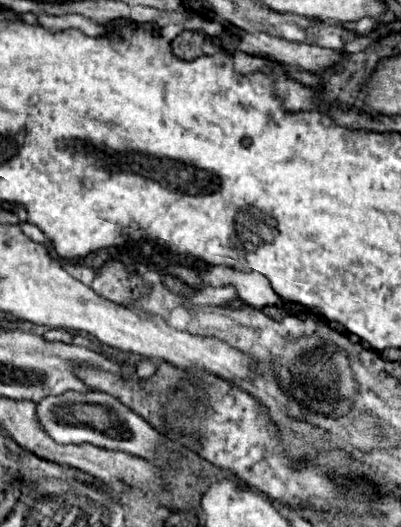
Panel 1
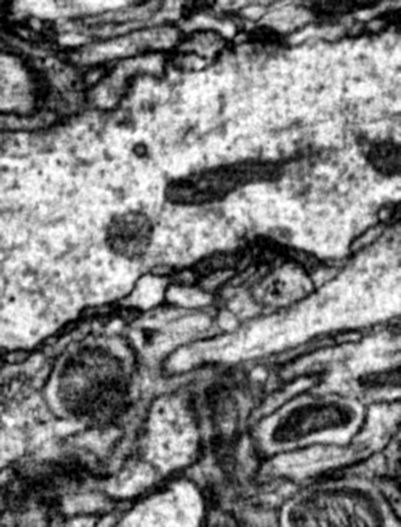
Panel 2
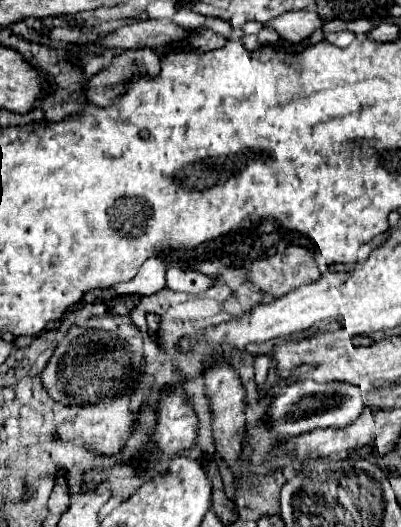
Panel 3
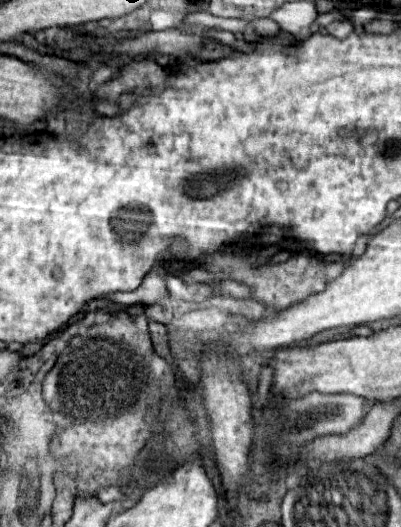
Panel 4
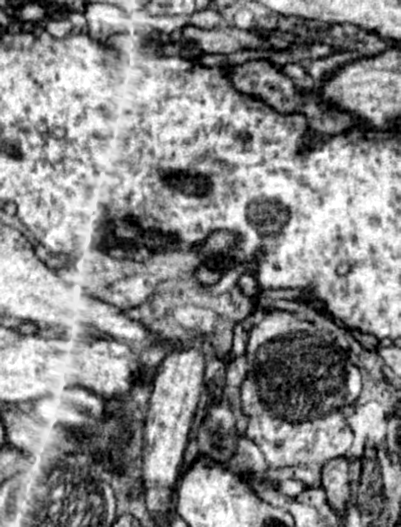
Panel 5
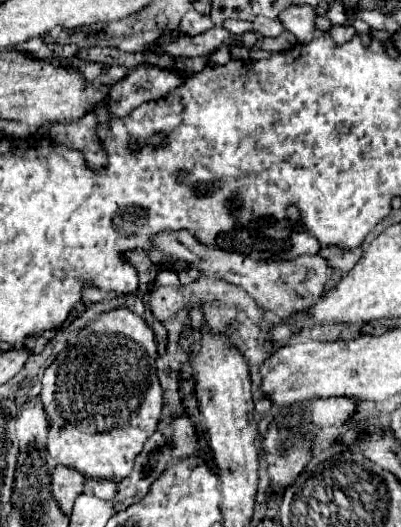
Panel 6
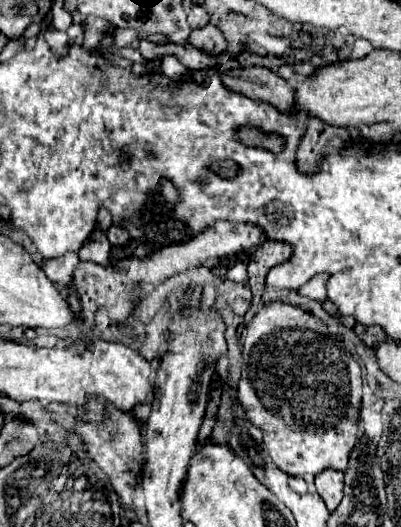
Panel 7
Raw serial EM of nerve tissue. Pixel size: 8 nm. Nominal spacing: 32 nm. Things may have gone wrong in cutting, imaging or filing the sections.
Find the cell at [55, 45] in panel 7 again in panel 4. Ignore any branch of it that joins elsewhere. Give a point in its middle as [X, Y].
[340, 30]

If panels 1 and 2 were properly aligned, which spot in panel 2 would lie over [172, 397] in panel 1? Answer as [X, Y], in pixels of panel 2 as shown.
[231, 399]

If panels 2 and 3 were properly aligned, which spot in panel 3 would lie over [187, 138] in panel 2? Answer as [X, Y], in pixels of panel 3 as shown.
[190, 123]

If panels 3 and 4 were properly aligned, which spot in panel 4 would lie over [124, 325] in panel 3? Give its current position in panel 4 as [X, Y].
[127, 335]

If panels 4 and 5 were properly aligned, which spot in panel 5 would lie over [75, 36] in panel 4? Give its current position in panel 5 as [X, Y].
[327, 32]

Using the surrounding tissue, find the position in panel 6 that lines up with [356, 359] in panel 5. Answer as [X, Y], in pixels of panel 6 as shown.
[46, 363]

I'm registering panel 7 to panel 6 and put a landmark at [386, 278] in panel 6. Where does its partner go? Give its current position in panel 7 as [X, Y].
[15, 288]

